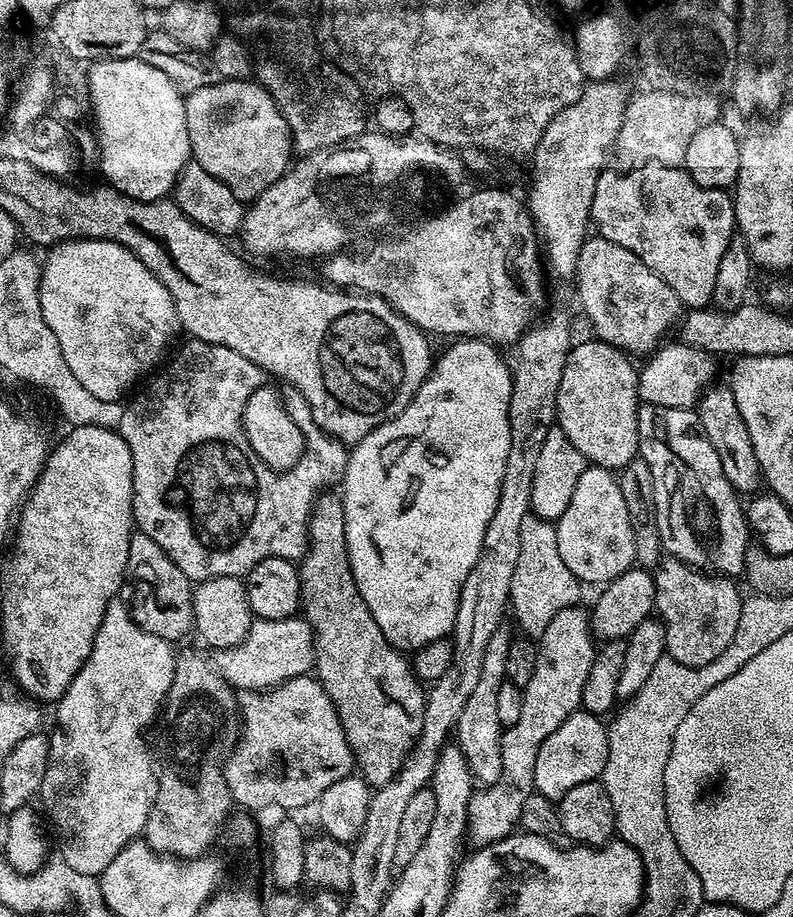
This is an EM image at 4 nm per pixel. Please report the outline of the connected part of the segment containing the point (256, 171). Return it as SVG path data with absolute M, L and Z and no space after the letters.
M251 79L214 82L205 88L195 88L184 96L186 130L192 147L191 159L218 182L230 186L241 202L251 202L278 178L282 178L294 160L294 147L287 118L280 113L271 94Z

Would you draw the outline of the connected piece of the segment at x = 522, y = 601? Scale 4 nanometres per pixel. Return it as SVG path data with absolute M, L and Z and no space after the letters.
M530 514L522 522L522 550L518 550L518 566L510 582L510 612L516 615L521 633L532 638L539 638L546 630L552 618L563 608L575 608L581 603L580 588L582 581L572 573L570 566L562 562L558 554L556 529L549 521Z

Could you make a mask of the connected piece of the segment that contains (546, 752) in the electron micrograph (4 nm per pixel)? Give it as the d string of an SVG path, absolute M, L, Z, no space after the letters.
M583 710L572 712L570 718L566 718L566 722L562 722L546 742L542 742L542 750L538 750L538 762L534 762L534 789L548 800L559 802L574 790L574 786L600 780L607 757L608 729L605 721Z

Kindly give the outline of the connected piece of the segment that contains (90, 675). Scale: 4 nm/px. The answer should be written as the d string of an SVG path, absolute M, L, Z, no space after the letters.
M112 600L106 606L106 614L102 614L102 626L98 626L94 646L82 670L70 682L66 694L55 701L56 729L50 732L46 778L42 778L38 800L44 803L44 812L56 831L63 867L69 872L98 878L118 853L143 833L146 818L150 818L158 794L158 768L153 753L151 756L144 745L144 731L155 716L157 719L161 715L168 696L177 657L172 648L169 641L142 630L130 618L130 610L126 610L123 600Z

